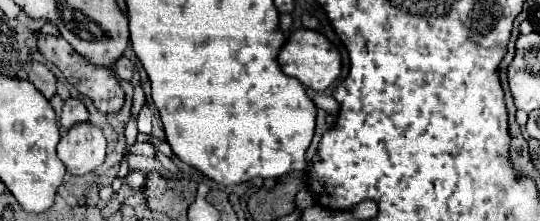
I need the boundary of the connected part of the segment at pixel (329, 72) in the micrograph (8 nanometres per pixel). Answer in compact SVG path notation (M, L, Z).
M296 29L292 32L277 57L285 75L299 79L305 87L313 91L325 91L341 73L341 57L339 51L329 43L327 37L309 29Z

